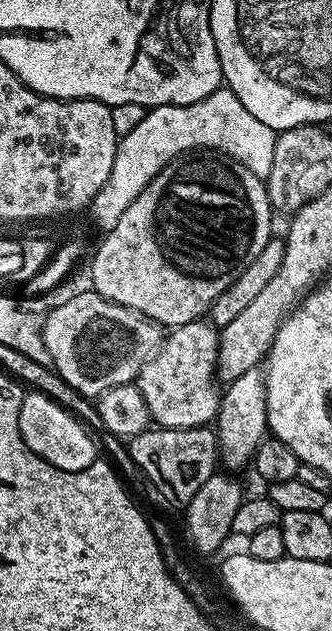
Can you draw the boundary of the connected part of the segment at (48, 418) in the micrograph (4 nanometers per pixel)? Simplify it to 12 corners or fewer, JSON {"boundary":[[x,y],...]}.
{"boundary":[[40,392],[20,403],[24,444],[63,472],[86,471],[98,445]]}

